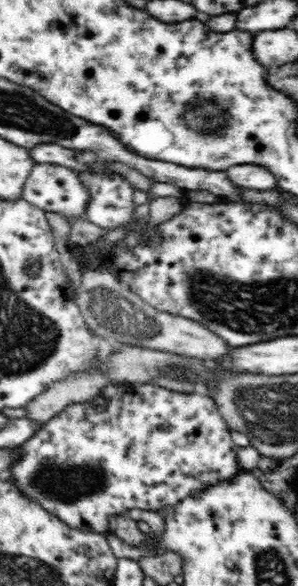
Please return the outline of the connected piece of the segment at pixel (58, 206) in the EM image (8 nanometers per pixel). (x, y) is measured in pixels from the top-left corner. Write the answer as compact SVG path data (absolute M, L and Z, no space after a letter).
M36 163L25 181L21 197L44 212L60 213L67 217L70 223L75 223L77 219L85 216L89 196L89 189L79 180L76 171L62 165Z

